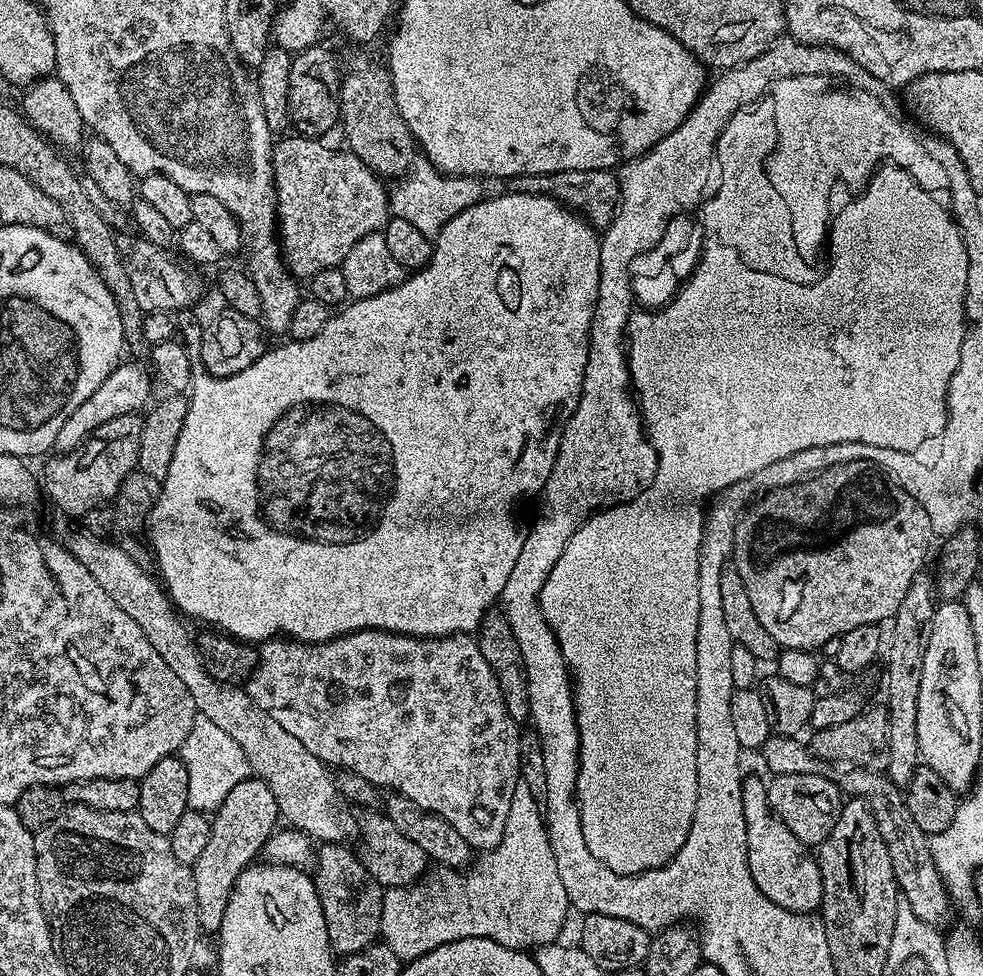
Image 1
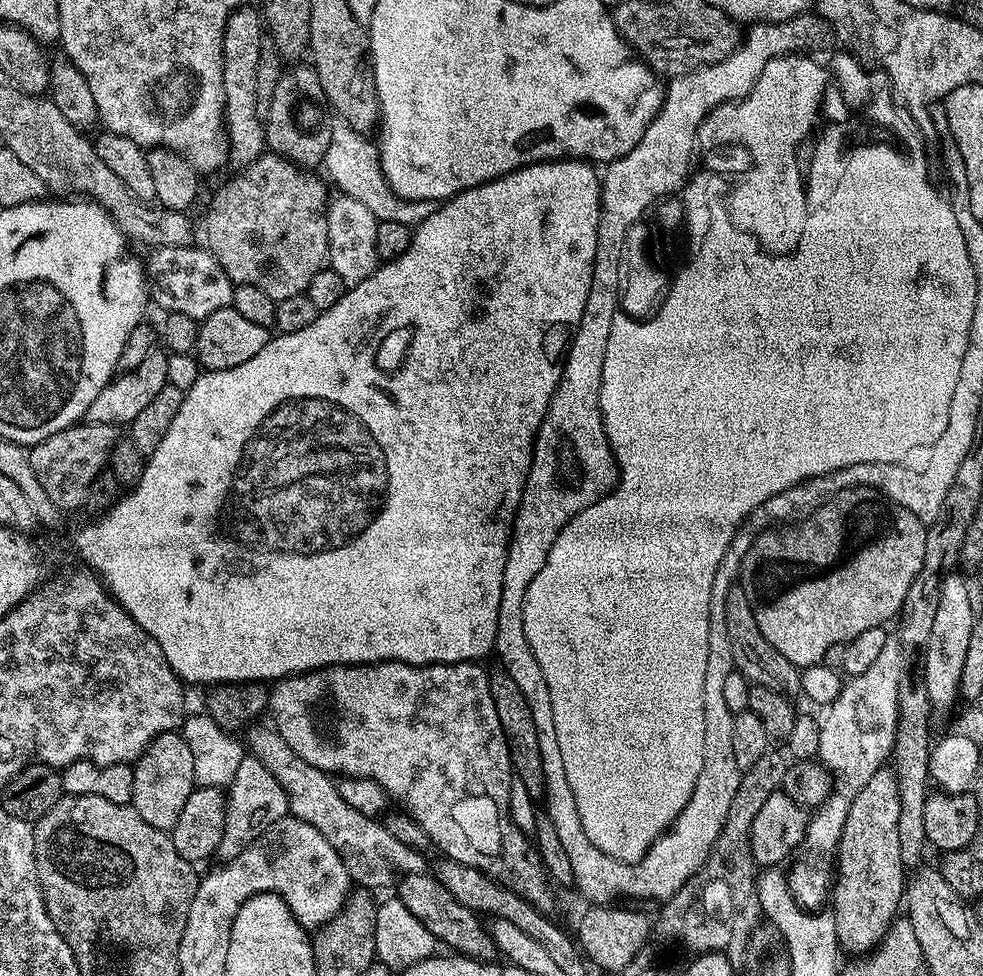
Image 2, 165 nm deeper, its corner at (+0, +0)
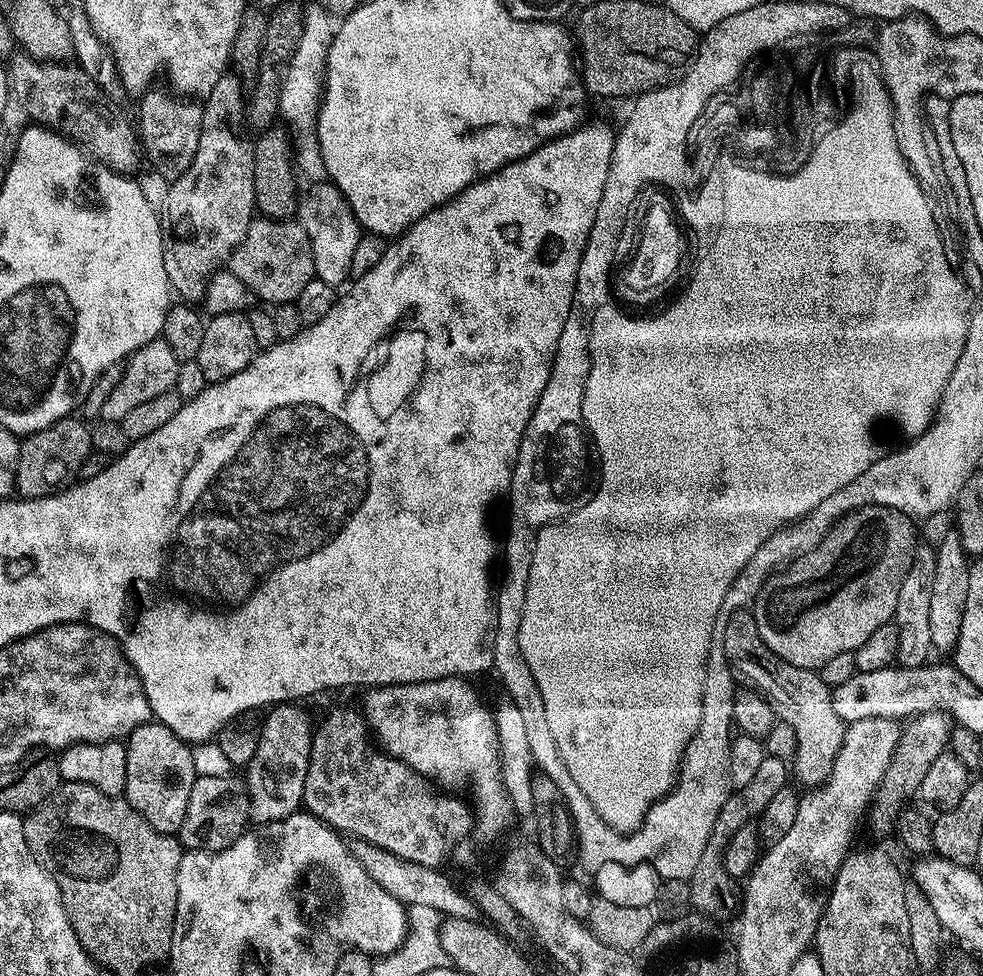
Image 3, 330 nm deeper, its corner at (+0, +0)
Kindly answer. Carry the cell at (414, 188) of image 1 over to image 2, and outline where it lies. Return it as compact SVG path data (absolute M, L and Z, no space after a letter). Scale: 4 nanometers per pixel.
M331 123L330 142L327 143L326 154L322 161L323 168L326 168L331 180L343 195L360 202L366 210L374 214L378 222L401 222L402 225L416 227L435 211L435 201L404 200L393 194L380 166L379 147L373 141L370 143L367 140L363 133L355 131L349 124Z

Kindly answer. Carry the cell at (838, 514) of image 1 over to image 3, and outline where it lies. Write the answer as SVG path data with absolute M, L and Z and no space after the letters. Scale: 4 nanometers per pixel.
M867 504L855 508L842 517L806 554L796 560L789 560L783 568L773 572L767 582L760 588L750 611L758 622L758 634L762 634L762 642L778 654L790 666L819 669L830 658L838 654L853 652L878 626L893 623L898 606L898 589L902 586L902 578L906 578L906 570L910 570L910 562L914 558L918 541L913 517L902 514L893 508Z

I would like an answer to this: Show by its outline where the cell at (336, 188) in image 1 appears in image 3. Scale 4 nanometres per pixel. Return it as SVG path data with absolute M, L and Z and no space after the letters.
M273 218L253 219L250 230L246 230L246 238L232 252L230 270L238 278L242 278L242 282L257 301L263 302L268 306L295 302L298 294L302 294L302 289L306 287L306 282L313 280L316 275L312 247L308 241L306 230L292 218L282 220Z

